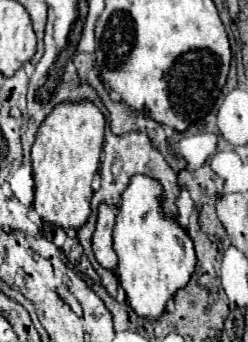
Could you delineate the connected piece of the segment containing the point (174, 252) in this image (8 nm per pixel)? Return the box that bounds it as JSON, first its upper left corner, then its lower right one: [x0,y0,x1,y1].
[114,174,196,320]

